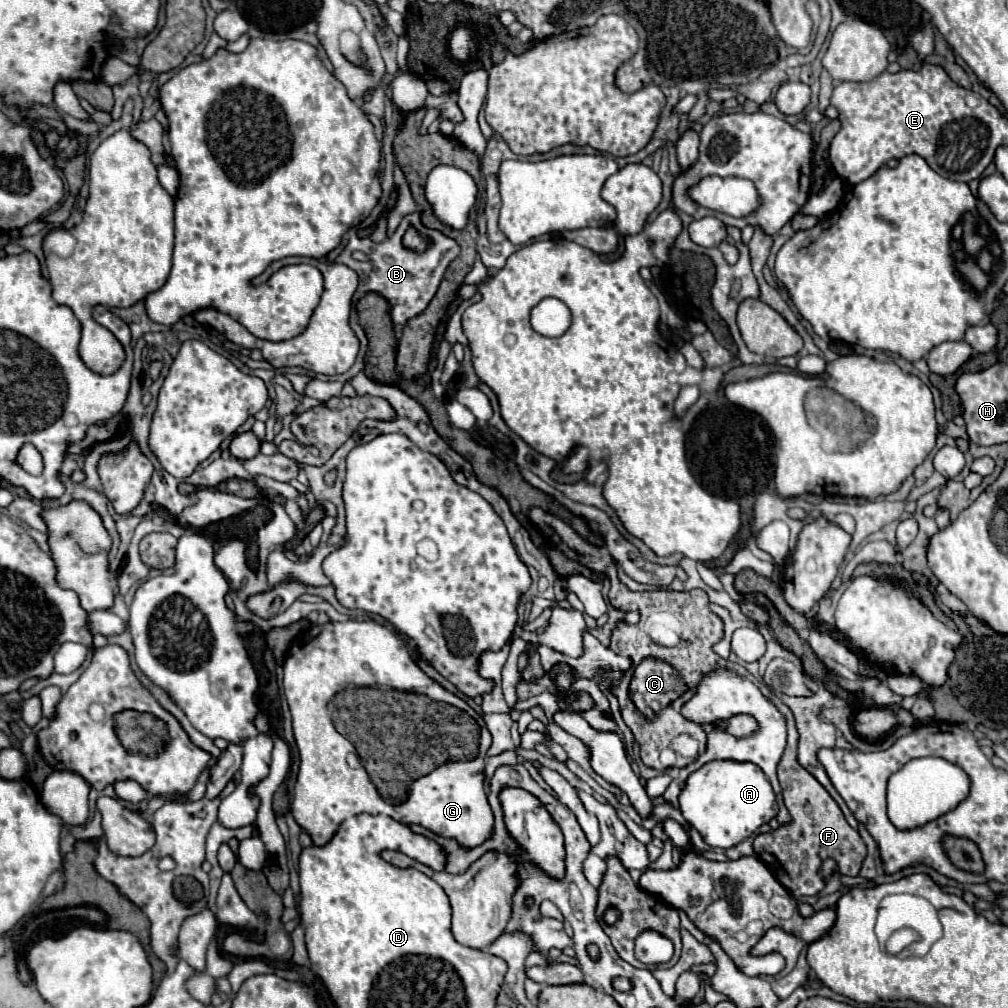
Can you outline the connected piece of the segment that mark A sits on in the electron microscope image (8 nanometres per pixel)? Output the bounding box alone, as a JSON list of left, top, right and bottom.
[680,762,778,848]

